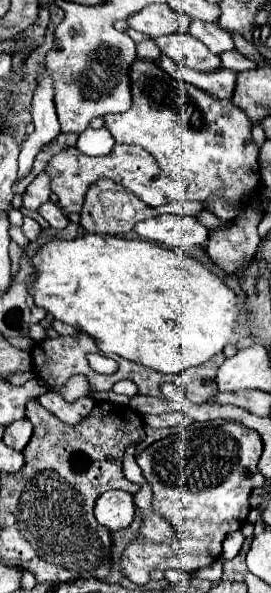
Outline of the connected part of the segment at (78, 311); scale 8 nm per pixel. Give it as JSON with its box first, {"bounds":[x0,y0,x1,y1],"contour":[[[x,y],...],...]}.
{"bounds":[29,234,249,374],"contour":[[[85,234],[81,238],[75,238],[75,240],[61,240],[61,238],[53,238],[49,240],[47,244],[43,244],[33,256],[31,256],[31,266],[33,266],[33,276],[35,280],[31,282],[29,286],[29,292],[35,300],[35,304],[39,308],[43,308],[45,312],[49,312],[55,320],[59,322],[65,322],[65,324],[71,324],[73,328],[77,328],[79,332],[83,334],[89,334],[95,342],[99,342],[99,350],[105,352],[105,354],[117,354],[121,358],[127,358],[127,360],[133,360],[137,364],[143,364],[147,368],[153,368],[157,372],[163,372],[163,374],[179,374],[191,366],[197,366],[197,364],[203,364],[207,362],[209,358],[213,358],[217,352],[221,352],[225,348],[225,344],[229,342],[237,342],[241,336],[247,334],[249,330],[249,316],[243,320],[241,326],[237,326],[237,320],[241,318],[239,316],[239,310],[237,310],[237,296],[235,292],[223,284],[223,280],[213,274],[209,268],[205,268],[201,262],[195,262],[193,258],[185,256],[185,254],[177,254],[169,248],[163,248],[163,246],[157,246],[153,242],[145,242],[145,240],[125,240],[125,238],[119,238],[119,236],[99,236],[99,234]]]}

